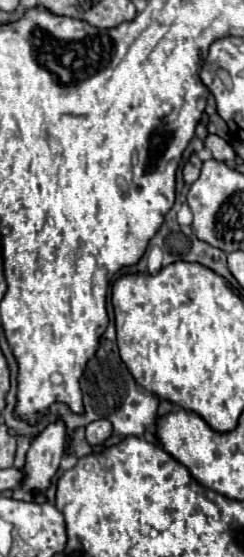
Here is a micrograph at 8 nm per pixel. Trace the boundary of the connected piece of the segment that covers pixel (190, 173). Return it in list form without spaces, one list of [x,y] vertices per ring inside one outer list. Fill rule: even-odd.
[[[191,154],[191,158],[187,160],[187,164],[183,166],[183,178],[187,184],[193,184],[197,178],[199,178],[199,172],[201,172],[201,160],[197,158],[197,154]]]

